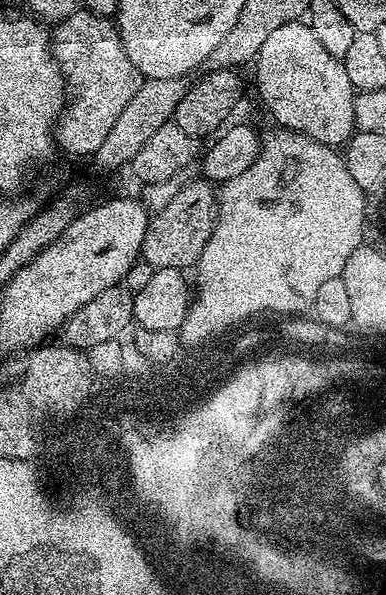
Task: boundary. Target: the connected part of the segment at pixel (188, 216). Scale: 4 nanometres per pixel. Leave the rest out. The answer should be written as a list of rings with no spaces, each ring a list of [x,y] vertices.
[[[194,179],[185,189],[179,190],[179,194],[167,206],[150,215],[147,234],[141,247],[143,259],[156,269],[192,269],[203,254],[203,246],[207,246],[213,227],[217,224],[218,203],[214,185],[204,179]]]

